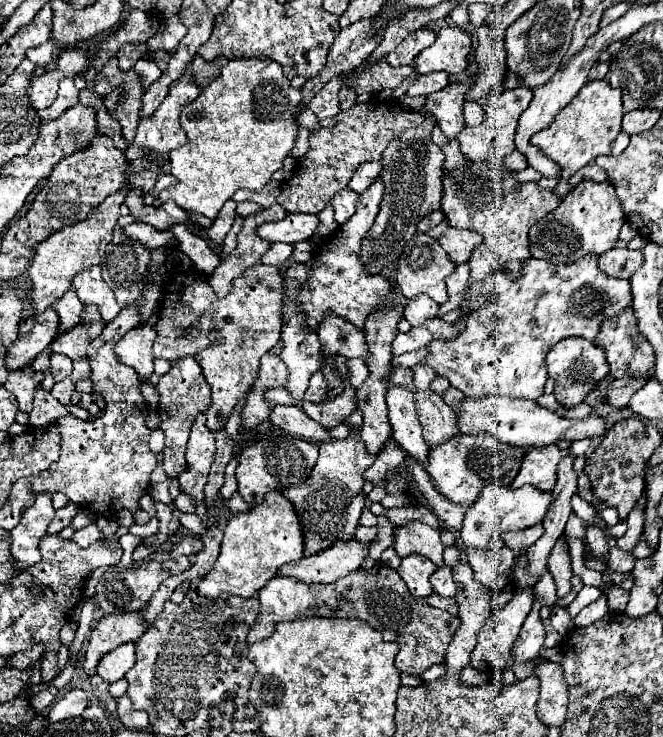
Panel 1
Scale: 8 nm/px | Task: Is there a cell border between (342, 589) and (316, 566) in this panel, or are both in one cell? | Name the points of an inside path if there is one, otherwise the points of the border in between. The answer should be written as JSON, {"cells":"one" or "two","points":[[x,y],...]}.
{"cells":"two","points":[[277,575],[297,578],[297,580],[302,580],[307,584],[333,583],[339,580],[339,578],[347,576],[349,572],[362,567]]}

